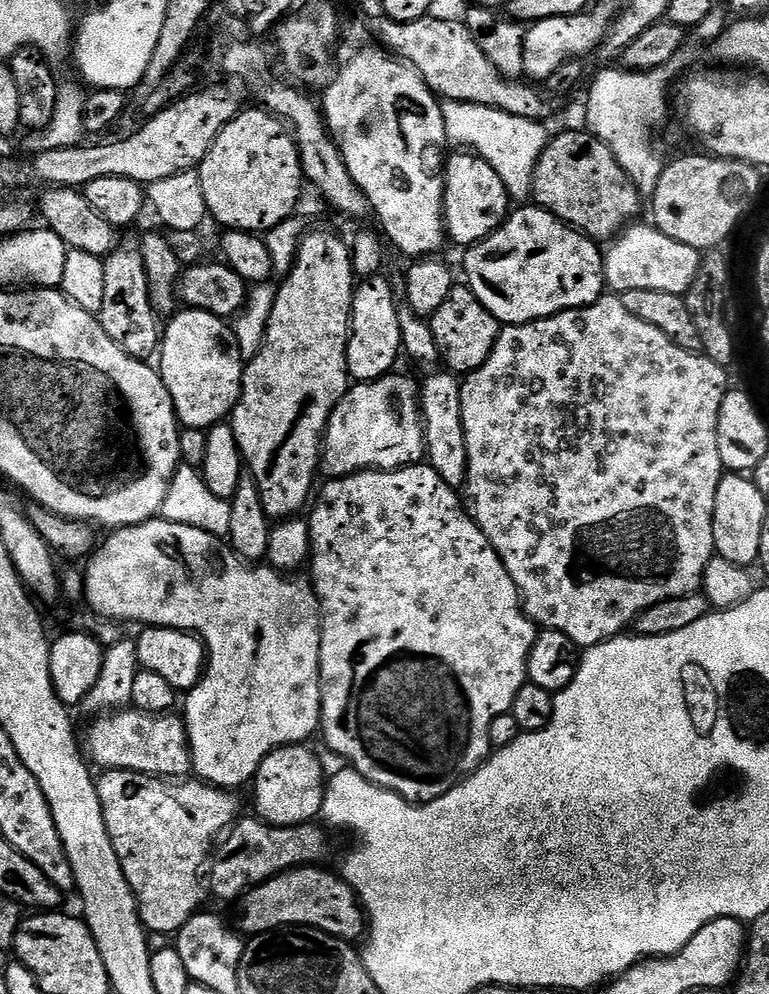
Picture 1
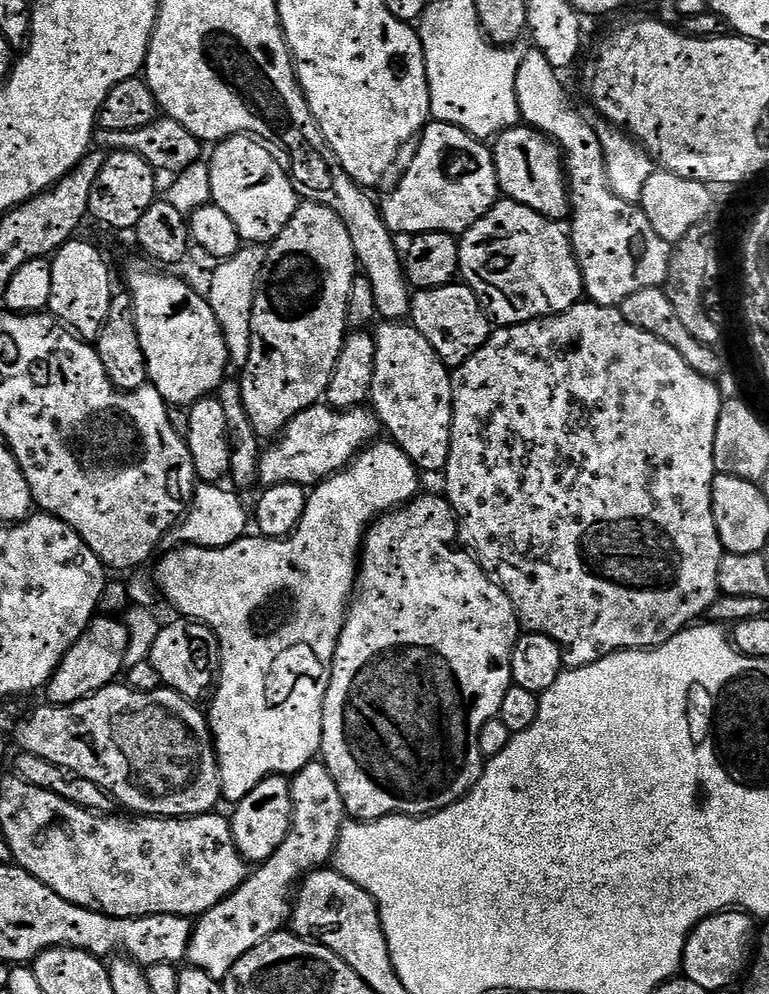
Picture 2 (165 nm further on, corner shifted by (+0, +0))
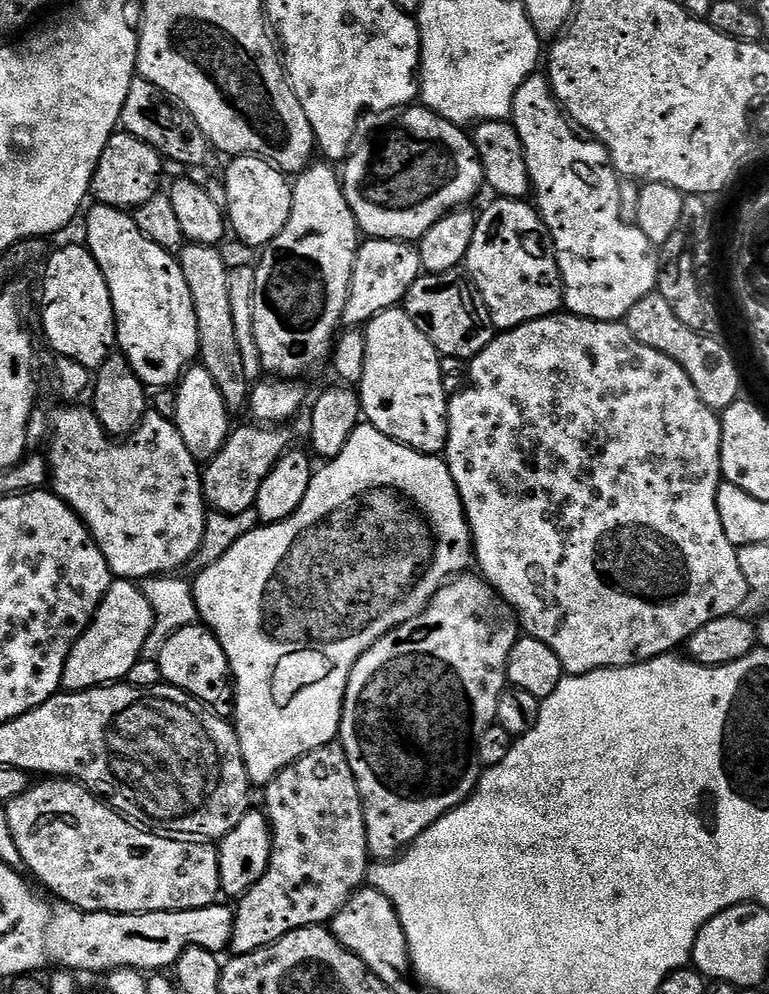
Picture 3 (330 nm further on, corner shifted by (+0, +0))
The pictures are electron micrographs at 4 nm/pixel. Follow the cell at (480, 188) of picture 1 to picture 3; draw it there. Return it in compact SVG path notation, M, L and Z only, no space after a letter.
M409 106L399 113L400 116L392 124L392 129L385 136L380 136L373 146L370 141L364 140L355 145L349 151L347 160L343 161L342 168L342 187L346 194L346 202L350 206L350 210L356 219L356 227L365 237L373 240L403 240L405 242L419 241L421 236L426 234L426 230L430 230L430 226L434 226L434 222L438 222L448 212L455 212L457 208L465 207L476 196L479 188L485 187L484 171L482 170L482 162L476 153L476 147L472 145L471 135L461 125L451 124L449 120L443 120L437 112L430 111L429 108L423 106Z

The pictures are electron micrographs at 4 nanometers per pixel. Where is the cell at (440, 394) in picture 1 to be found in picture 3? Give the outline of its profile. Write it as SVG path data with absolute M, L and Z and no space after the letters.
M403 307L387 308L368 321L363 329L366 338L366 370L362 374L358 391L363 419L382 434L399 444L419 452L440 454L448 447L448 401L450 392L444 389L444 372L440 369L442 357L435 346L414 326Z

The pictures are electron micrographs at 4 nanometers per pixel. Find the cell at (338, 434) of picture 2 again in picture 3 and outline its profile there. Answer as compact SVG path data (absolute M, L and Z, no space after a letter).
M247 423L241 428L233 427L222 450L218 450L218 454L203 465L204 503L213 512L242 514L255 508L258 490L266 474L270 474L270 470L274 470L285 452L289 451L287 427Z

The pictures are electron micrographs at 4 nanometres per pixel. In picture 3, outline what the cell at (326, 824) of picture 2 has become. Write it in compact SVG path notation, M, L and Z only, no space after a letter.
M333 742L322 746L318 750L314 750L310 754L301 756L299 760L295 760L288 768L283 768L283 770L266 785L265 792L268 793L264 796L264 805L262 805L262 808L268 817L268 825L272 828L272 857L268 863L266 874L262 874L260 881L258 881L245 896L239 897L237 904L240 905L235 905L234 911L236 917L234 918L234 930L232 931L230 948L231 951L238 956L250 954L254 950L264 948L267 944L281 940L286 934L290 934L299 928L315 928L317 926L327 925L336 917L338 910L342 910L342 906L346 906L348 899L365 883L370 867L364 803L360 797L358 782L354 778L354 770L350 770L350 762L346 758L346 750L340 743Z

